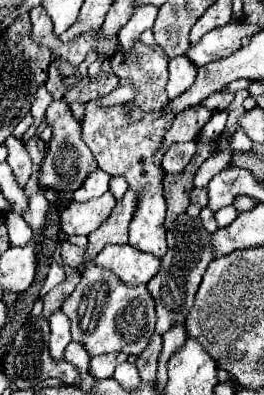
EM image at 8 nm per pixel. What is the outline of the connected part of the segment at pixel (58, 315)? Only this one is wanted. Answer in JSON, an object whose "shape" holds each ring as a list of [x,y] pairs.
{"shape":[[[57,310],[49,318],[51,326],[51,338],[49,338],[49,352],[51,358],[63,360],[63,350],[71,342],[71,332],[69,332],[69,318],[63,314],[63,310]]]}

